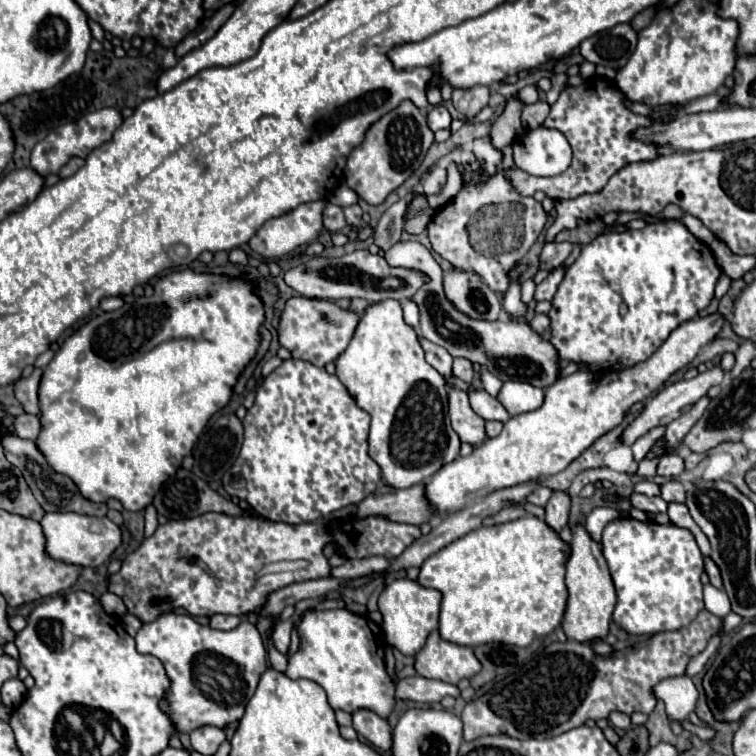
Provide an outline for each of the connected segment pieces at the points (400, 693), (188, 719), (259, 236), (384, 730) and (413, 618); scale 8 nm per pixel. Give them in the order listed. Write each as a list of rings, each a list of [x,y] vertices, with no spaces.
[[[411,676],[395,682],[395,698],[397,700],[413,700],[413,702],[439,702],[445,696],[459,696],[459,688],[453,684],[445,684],[441,680],[427,680],[423,676]]]
[[[167,612],[161,614],[155,622],[143,624],[135,640],[137,640],[137,652],[159,658],[167,670],[171,688],[165,700],[161,702],[161,708],[171,714],[171,720],[175,722],[179,732],[191,732],[207,724],[217,728],[227,728],[229,724],[239,722],[239,718],[243,718],[243,710],[247,702],[255,694],[255,686],[259,684],[259,678],[267,670],[267,652],[261,634],[255,628],[255,624],[251,624],[247,618],[243,618],[243,622],[235,630],[225,632],[225,630],[213,630],[209,626],[203,626],[195,622],[191,616],[179,616]]]
[[[325,200],[319,202],[309,202],[309,204],[301,204],[295,210],[279,216],[279,218],[271,218],[267,220],[259,232],[249,240],[249,248],[255,254],[261,254],[265,258],[283,258],[291,252],[295,252],[297,248],[313,242],[319,238],[319,234],[323,232],[323,222],[321,222],[321,212],[323,212]]]
[[[355,710],[353,714],[353,728],[365,736],[377,750],[391,748],[391,726],[385,718],[379,718],[371,710]]]
[[[397,578],[385,590],[379,594],[379,612],[383,616],[383,632],[389,646],[397,648],[405,656],[413,656],[421,650],[427,636],[437,628],[439,624],[439,608],[441,608],[441,594],[439,590],[431,590],[425,586],[419,586],[417,580],[409,578]]]

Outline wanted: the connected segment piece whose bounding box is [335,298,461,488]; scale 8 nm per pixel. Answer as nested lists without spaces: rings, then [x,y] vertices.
[[[387,298],[369,304],[335,368],[357,406],[371,416],[369,456],[379,464],[387,484],[409,488],[459,456],[461,440],[447,422],[447,382],[425,360],[417,330],[403,320],[401,302]]]

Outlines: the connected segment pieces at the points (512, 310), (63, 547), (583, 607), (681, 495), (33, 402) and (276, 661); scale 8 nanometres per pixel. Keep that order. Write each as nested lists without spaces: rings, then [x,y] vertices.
[[[513,282],[503,298],[503,310],[515,318],[521,318],[527,310],[527,306],[521,302],[521,286],[519,282]]]
[[[61,512],[61,514],[45,514],[41,520],[43,534],[47,538],[47,554],[61,562],[71,562],[81,568],[85,566],[101,566],[111,558],[111,554],[119,548],[123,540],[121,526],[111,522],[107,516],[83,516],[73,512]]]
[[[573,526],[571,556],[567,560],[565,582],[569,588],[569,600],[563,618],[565,636],[581,644],[593,644],[603,640],[609,634],[611,610],[615,610],[615,586],[611,582],[611,574],[607,570],[607,562],[603,558],[599,544],[589,538],[583,526]]]
[[[669,480],[661,486],[661,498],[665,502],[685,502],[685,488],[679,480]]]
[[[35,368],[35,372],[33,372],[29,378],[19,378],[19,380],[15,382],[15,396],[17,396],[17,400],[23,404],[25,412],[35,414],[35,416],[41,416],[39,396],[37,396],[37,392],[39,392],[37,388],[39,388],[41,374],[43,374],[43,370]]]
[[[273,646],[269,648],[269,664],[275,670],[279,670],[279,672],[283,672],[285,670],[285,666],[287,666],[287,656],[283,656],[281,652],[277,652]]]

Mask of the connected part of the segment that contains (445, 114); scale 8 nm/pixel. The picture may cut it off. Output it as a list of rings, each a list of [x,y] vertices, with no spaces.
[[[443,104],[433,106],[431,112],[427,114],[427,124],[429,124],[429,128],[431,128],[433,132],[437,132],[439,128],[449,128],[449,124],[451,124],[451,114],[449,114],[449,110],[447,110]]]

